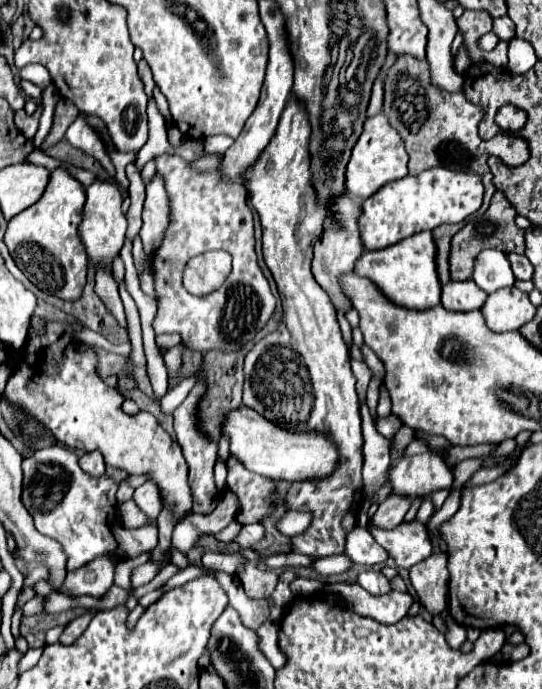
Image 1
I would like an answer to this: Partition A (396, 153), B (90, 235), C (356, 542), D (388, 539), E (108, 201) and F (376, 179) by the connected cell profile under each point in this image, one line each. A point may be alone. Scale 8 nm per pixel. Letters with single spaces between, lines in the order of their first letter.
A F
B E
C
D

